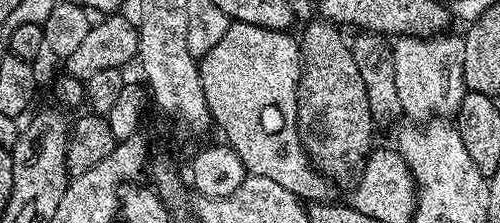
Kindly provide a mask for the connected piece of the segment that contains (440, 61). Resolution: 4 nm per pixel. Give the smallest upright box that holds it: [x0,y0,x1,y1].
[391,36,464,119]

